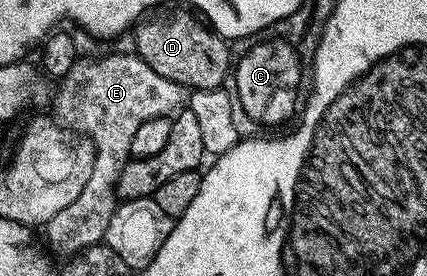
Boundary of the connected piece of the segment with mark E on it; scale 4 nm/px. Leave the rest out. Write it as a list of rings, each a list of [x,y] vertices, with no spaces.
[[[129,53],[106,54],[103,58],[79,57],[78,61],[72,64],[69,72],[57,83],[58,91],[55,94],[53,91],[52,94],[53,117],[63,127],[89,138],[91,144],[94,145],[92,174],[88,176],[80,196],[76,196],[76,200],[72,200],[72,204],[68,204],[64,212],[56,212],[56,216],[52,216],[52,220],[48,220],[44,227],[44,233],[51,248],[56,253],[64,255],[64,258],[76,255],[90,246],[99,245],[105,239],[108,220],[112,220],[114,208],[120,201],[116,187],[120,172],[126,167],[131,157],[130,145],[133,136],[142,124],[154,117],[173,115],[184,102],[184,88],[180,84],[160,76],[160,72],[152,72],[152,68],[148,68],[148,64],[144,64],[144,60],[138,57],[137,53]]]

